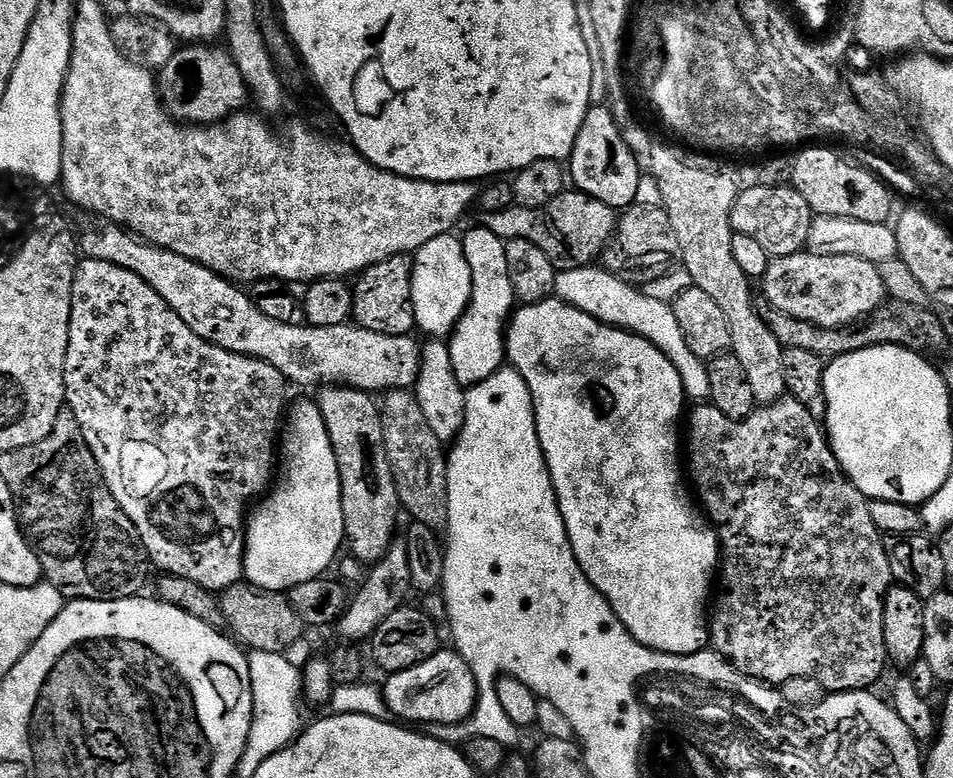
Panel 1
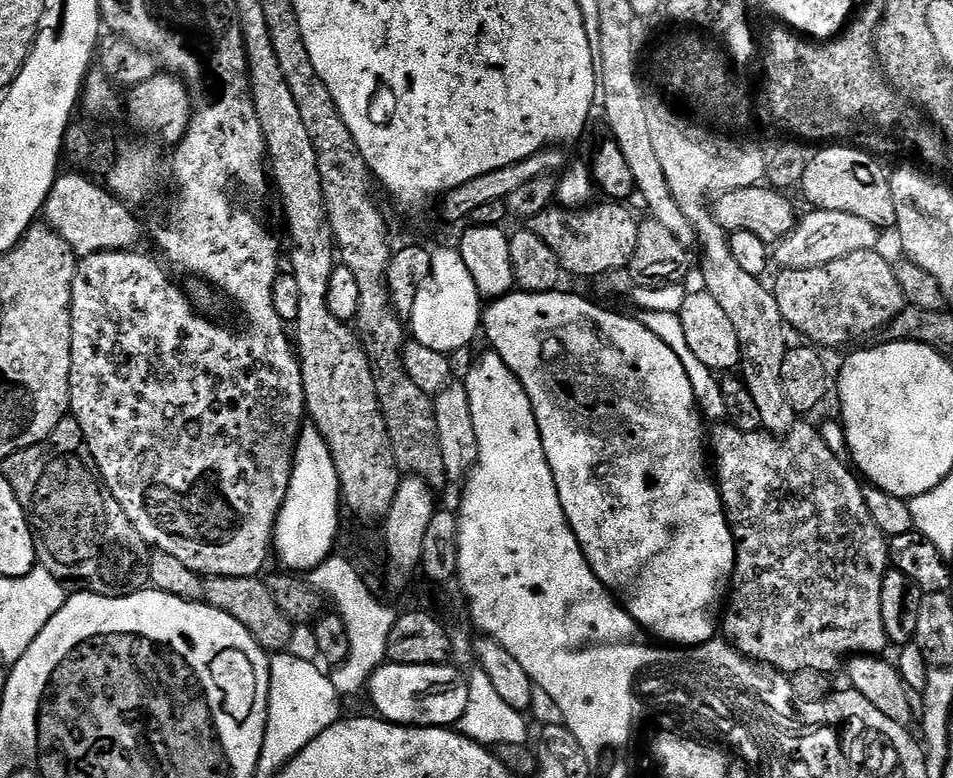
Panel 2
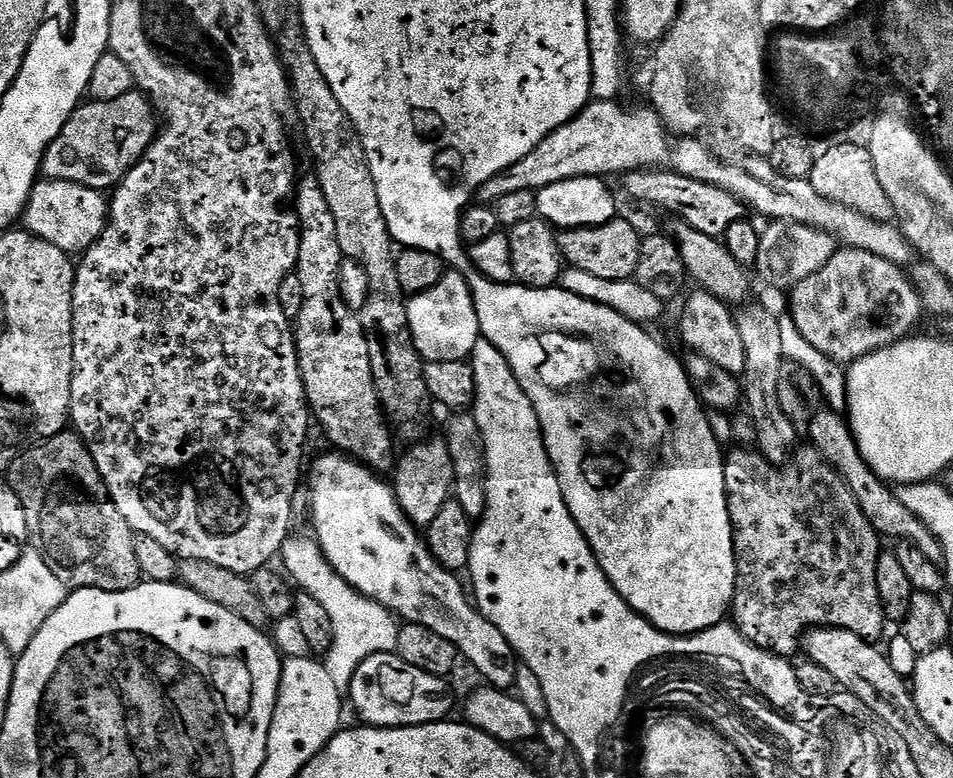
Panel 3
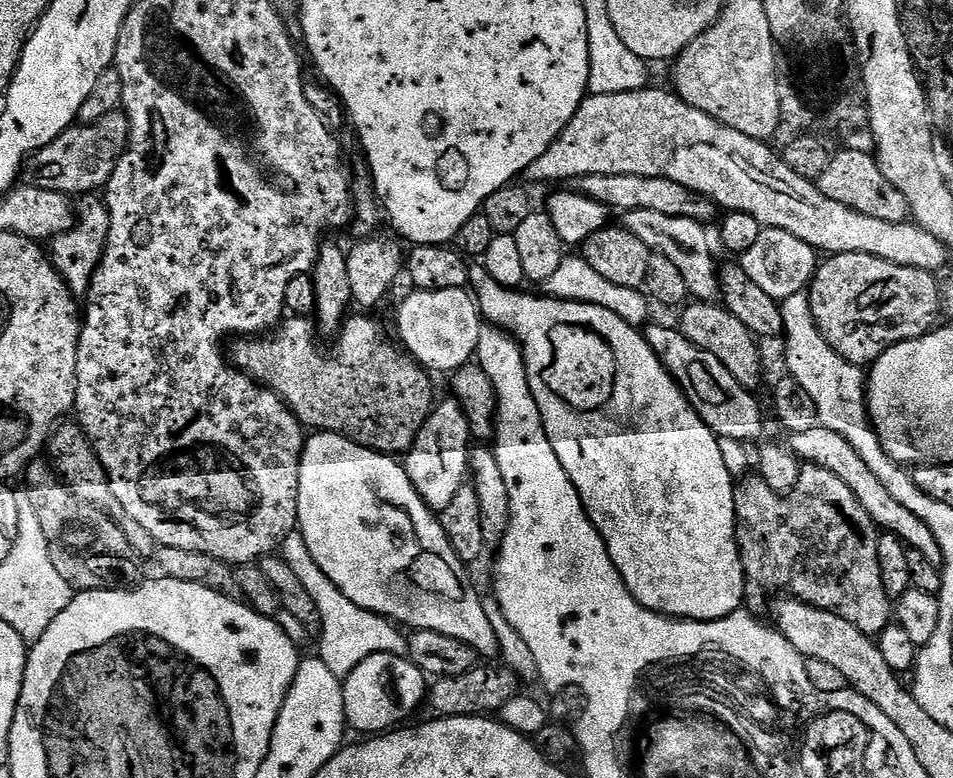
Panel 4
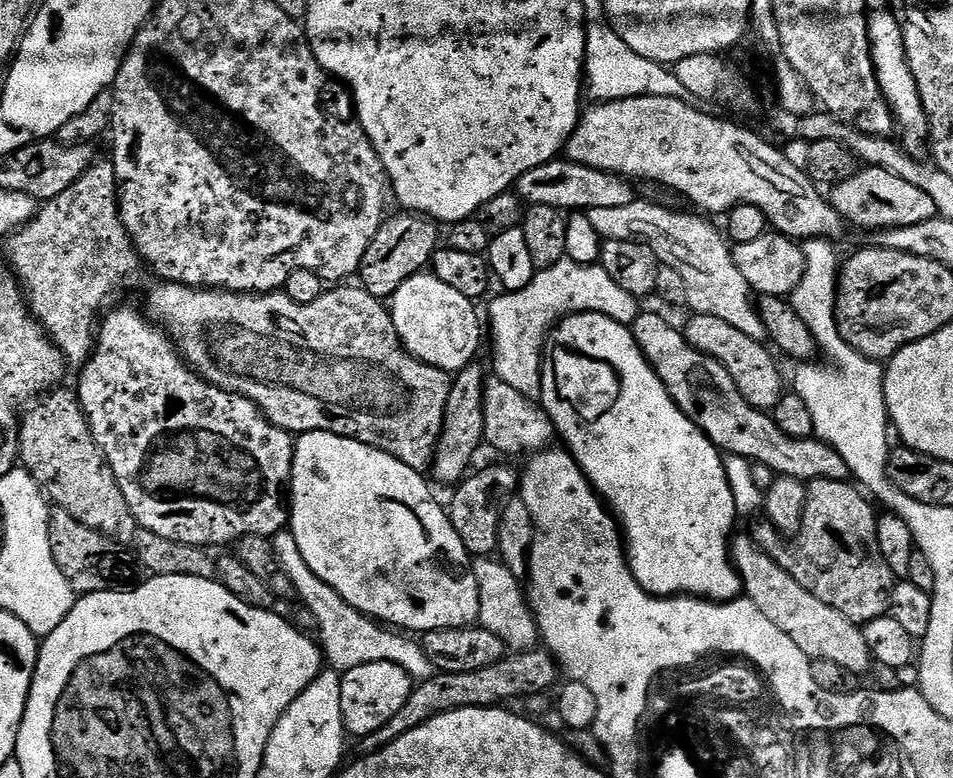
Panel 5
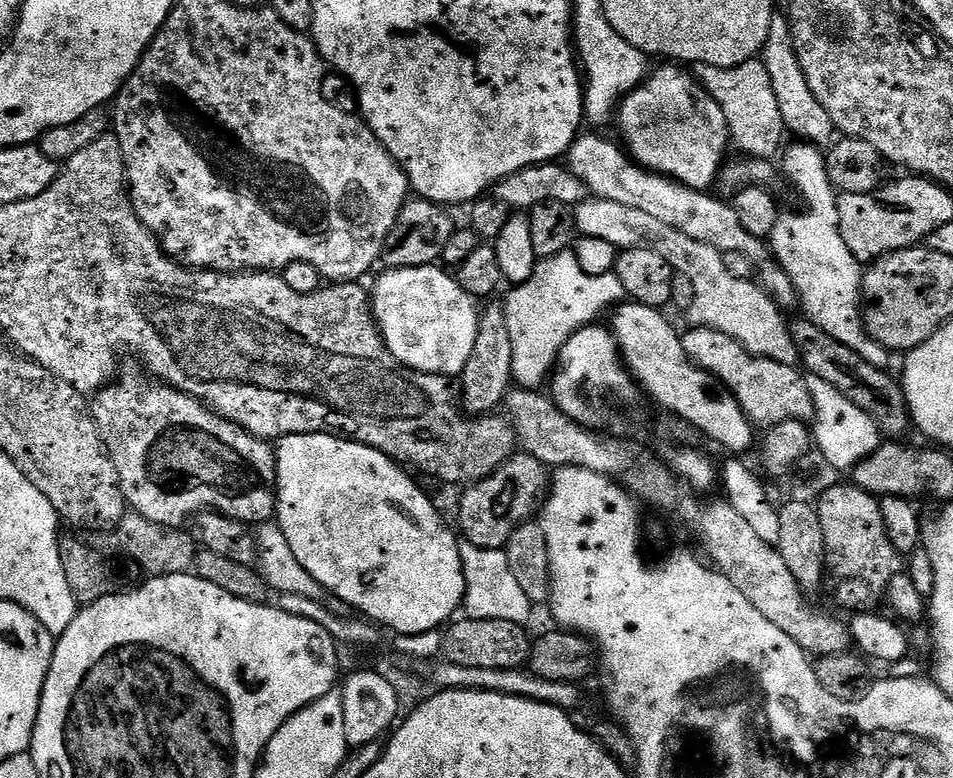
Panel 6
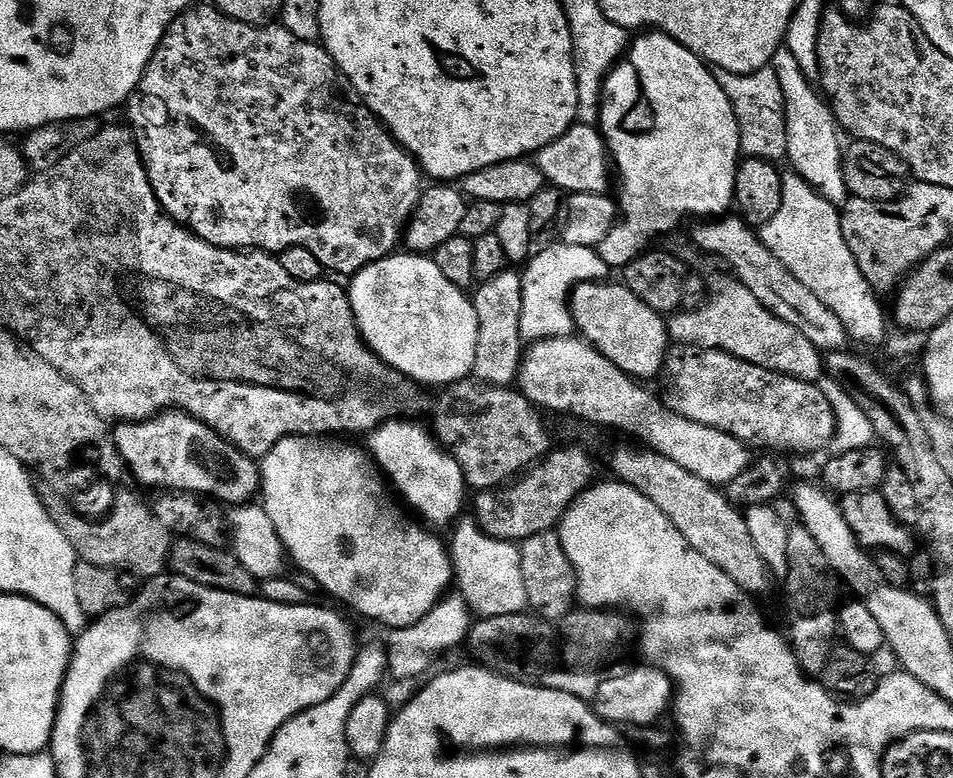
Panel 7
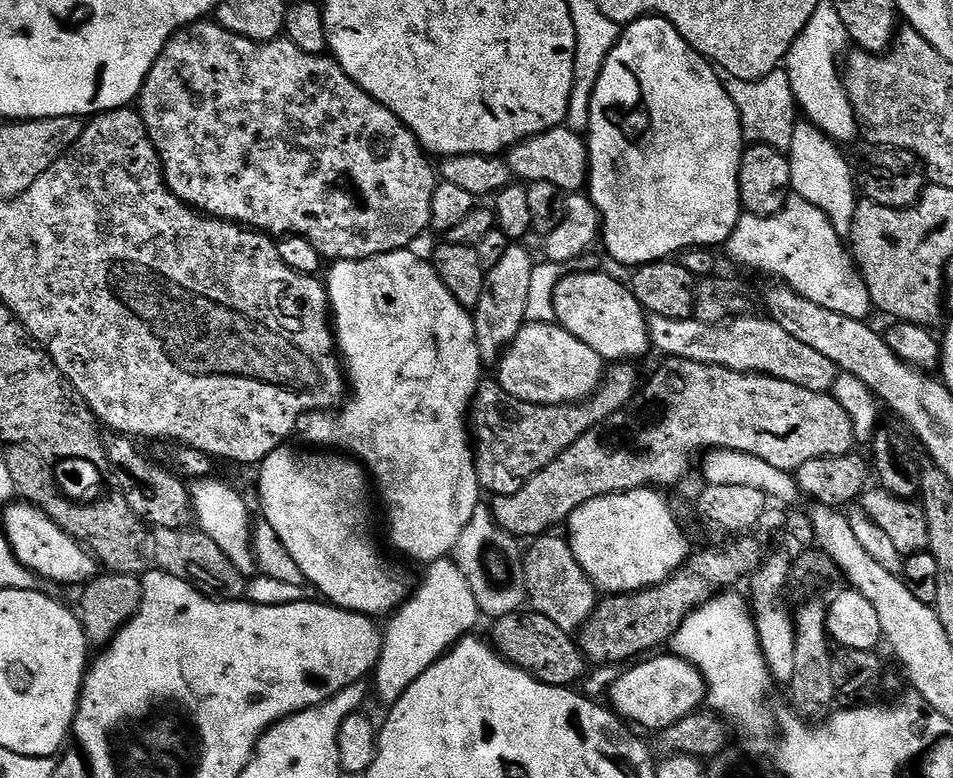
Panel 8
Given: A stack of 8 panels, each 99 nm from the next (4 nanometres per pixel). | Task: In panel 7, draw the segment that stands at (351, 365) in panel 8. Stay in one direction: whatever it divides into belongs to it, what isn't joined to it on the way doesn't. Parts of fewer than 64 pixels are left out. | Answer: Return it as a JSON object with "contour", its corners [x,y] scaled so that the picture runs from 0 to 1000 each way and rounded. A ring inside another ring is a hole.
{"contour":[[[445,326],[420,328],[404,329],[397,337],[385,339],[368,356],[369,366],[364,366],[367,393],[382,438],[393,458],[405,464],[407,472],[418,476],[423,483],[429,483],[442,496],[469,496],[492,487],[496,482],[497,449],[502,446],[498,389],[488,371],[476,368],[476,362],[467,357],[464,347],[460,347],[456,333]],[[402,545],[385,562],[385,575],[390,590],[422,643],[424,636],[423,647],[433,659],[441,658],[437,661],[442,670],[459,676],[458,674],[473,675],[483,668],[487,658],[487,632],[489,634],[485,602],[481,599],[481,594],[476,594],[474,585],[462,572],[461,566],[448,549],[420,549],[424,548]]]}

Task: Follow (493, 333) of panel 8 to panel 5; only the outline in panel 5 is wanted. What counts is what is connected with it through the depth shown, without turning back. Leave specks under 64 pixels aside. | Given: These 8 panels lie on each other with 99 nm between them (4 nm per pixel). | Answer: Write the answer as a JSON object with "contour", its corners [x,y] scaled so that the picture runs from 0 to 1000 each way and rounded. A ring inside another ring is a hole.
{"contour":[[[504,465],[490,468],[488,473],[477,479],[472,512],[468,519],[468,537],[462,567],[458,571],[458,587],[453,591],[452,611],[458,611],[456,621],[477,625],[492,611],[496,600],[495,590],[499,580],[508,571],[508,491],[510,479]]]}

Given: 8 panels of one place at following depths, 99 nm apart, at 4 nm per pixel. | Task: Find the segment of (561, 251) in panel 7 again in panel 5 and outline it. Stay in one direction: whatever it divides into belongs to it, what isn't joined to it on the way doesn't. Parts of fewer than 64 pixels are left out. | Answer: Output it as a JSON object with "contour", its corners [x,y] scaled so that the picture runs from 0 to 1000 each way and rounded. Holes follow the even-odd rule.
{"contour":[[[595,332],[583,338],[580,344],[569,344],[563,348],[562,355],[556,362],[556,368],[552,368],[552,373],[544,373],[542,375],[529,375],[525,380],[517,379],[515,382],[516,392],[512,396],[512,411],[516,415],[516,468],[518,472],[518,482],[527,491],[531,491],[534,496],[539,496],[539,501],[544,501],[544,506],[555,512],[566,510],[569,501],[569,476],[571,474],[571,449],[575,441],[575,429],[588,415],[594,406],[601,406],[603,401],[619,401],[619,347],[615,339],[604,339]]]}

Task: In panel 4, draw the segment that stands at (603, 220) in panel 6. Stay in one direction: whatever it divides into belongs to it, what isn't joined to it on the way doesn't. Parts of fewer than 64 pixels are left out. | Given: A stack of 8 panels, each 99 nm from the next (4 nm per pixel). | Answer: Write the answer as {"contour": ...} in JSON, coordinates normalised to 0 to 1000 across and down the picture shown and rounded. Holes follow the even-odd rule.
{"contour":[[[665,270],[654,274],[653,292],[661,301],[674,306],[685,325],[703,332],[711,342],[716,357],[720,357],[723,382],[735,388],[747,388],[756,378],[753,338],[747,330],[747,314],[743,310],[740,289],[724,280],[703,280],[699,275],[686,275],[686,270]]]}

